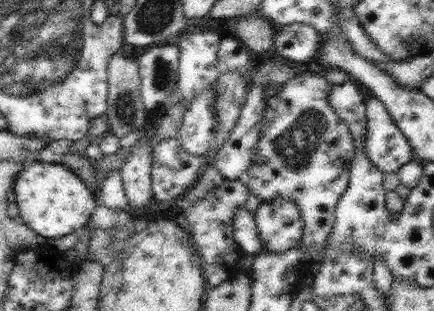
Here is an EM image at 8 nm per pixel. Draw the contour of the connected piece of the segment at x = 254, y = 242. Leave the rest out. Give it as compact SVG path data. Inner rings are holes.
M241 206L235 212L233 225L234 238L238 243L240 251L254 256L266 252L255 223L255 217L244 206Z

